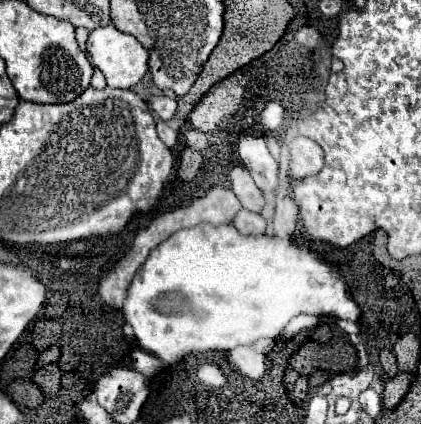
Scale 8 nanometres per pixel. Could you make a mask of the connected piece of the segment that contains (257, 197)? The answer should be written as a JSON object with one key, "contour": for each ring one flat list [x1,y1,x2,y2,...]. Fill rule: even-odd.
{"contour":[[235,166,229,176,231,176,231,188,239,198,241,206,251,212,261,212,265,206,265,200,261,190,255,186,253,178,249,176,249,172,243,166]]}

